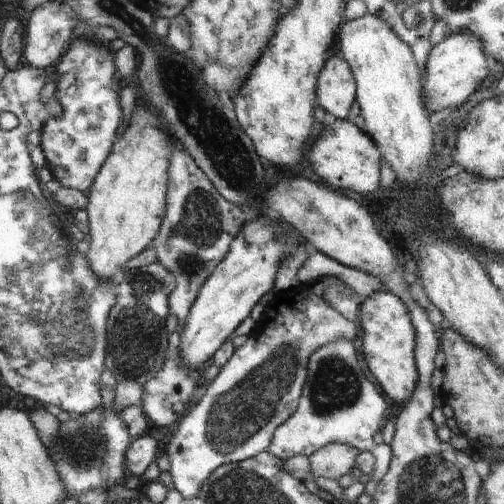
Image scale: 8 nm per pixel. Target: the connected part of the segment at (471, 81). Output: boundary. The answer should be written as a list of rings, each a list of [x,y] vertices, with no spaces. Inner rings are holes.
[[[460,30],[456,34],[447,35],[443,42],[433,46],[421,74],[422,100],[428,117],[434,112],[448,112],[452,108],[460,108],[474,92],[486,85],[484,78],[488,76],[488,62],[482,42],[476,34],[468,30]]]

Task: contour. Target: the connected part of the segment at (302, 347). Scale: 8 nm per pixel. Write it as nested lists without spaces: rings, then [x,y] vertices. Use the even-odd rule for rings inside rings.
[[[301,283],[296,288],[273,296],[248,335],[248,340],[240,348],[236,348],[228,363],[218,372],[211,386],[208,386],[208,391],[200,402],[180,418],[176,434],[168,443],[166,453],[170,460],[168,472],[172,476],[175,490],[182,495],[183,500],[192,498],[216,468],[227,463],[243,462],[268,451],[274,430],[288,420],[298,407],[307,380],[308,359],[316,350],[334,340],[355,340],[358,325],[348,321],[334,306],[317,296],[312,285]]]

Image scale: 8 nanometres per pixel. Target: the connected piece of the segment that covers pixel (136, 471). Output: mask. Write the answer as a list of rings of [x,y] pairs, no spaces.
[[[147,433],[132,439],[125,455],[125,470],[128,475],[139,480],[145,476],[148,466],[156,460],[158,442]]]

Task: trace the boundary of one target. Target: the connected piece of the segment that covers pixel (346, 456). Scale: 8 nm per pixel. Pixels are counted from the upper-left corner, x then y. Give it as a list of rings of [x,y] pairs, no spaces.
[[[328,444],[309,457],[310,470],[314,476],[338,481],[344,474],[350,474],[358,454],[352,446]]]

